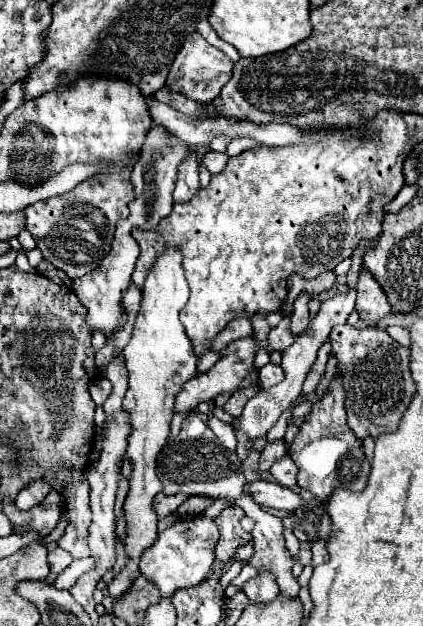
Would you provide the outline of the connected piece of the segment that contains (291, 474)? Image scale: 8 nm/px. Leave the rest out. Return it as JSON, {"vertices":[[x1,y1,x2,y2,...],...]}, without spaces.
{"vertices":[[282,457,278,459,272,469,270,469,272,477,282,483,284,487,290,487,290,489,296,489,296,481,298,481,298,469,296,469,296,463,292,461,292,457]]}

